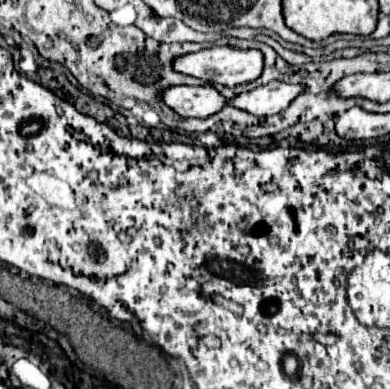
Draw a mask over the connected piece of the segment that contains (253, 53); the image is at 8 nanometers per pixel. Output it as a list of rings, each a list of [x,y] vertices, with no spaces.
[[[228,46],[208,48],[208,50],[194,52],[194,54],[176,56],[172,60],[172,68],[180,74],[194,76],[194,78],[200,78],[204,82],[216,82],[216,84],[232,88],[232,86],[238,86],[238,84],[244,84],[244,82],[252,82],[260,76],[260,72],[262,72],[262,52],[260,50],[232,50]]]

